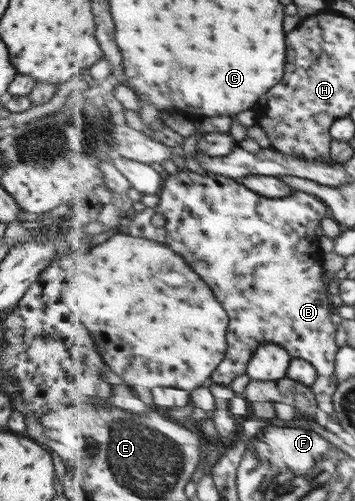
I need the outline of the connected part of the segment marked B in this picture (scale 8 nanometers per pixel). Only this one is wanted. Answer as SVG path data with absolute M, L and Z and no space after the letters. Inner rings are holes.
M179 170L177 174L169 175L164 181L161 191L159 192L159 203L153 208L145 208L142 212L136 214L135 221L131 223L131 229L129 229L129 235L133 237L145 237L145 239L153 239L153 241L159 241L159 243L165 243L169 247L173 247L173 251L185 255L185 259L189 259L189 263L193 263L193 269L209 283L209 287L213 287L213 291L217 291L217 299L221 299L221 303L225 303L225 309L231 317L230 325L228 326L229 333L229 355L225 357L225 363L221 363L221 367L217 367L217 375L213 375L213 381L218 383L217 385L231 386L236 377L245 375L248 373L248 366L253 358L253 355L257 353L259 346L263 343L275 343L284 347L284 349L296 359L305 359L305 361L311 363L315 370L317 370L318 378L315 380L313 386L310 389L315 393L319 409L326 412L328 415L335 416L336 408L333 405L333 397L337 392L338 383L336 382L337 372L337 353L339 352L339 345L337 345L337 328L335 323L331 321L331 295L327 291L328 281L323 276L323 254L324 251L320 246L320 238L317 236L317 226L321 225L321 219L327 217L327 206L322 199L318 199L317 196L311 195L309 192L296 190L291 194L291 197L285 196L279 199L269 199L267 196L259 195L256 191L251 191L246 185L239 183L236 179L230 178L225 175L217 175L206 171L205 175L194 173L190 170ZM160 213L166 219L166 224L161 227L155 227L153 225L153 217Z

